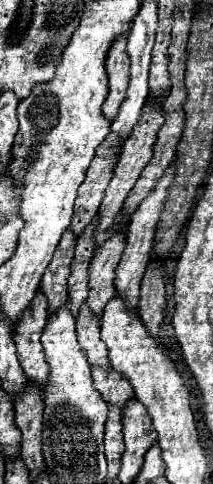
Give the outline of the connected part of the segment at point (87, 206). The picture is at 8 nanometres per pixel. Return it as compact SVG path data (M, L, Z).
M109 134L105 142L95 152L95 158L91 160L91 166L87 170L87 176L83 184L79 186L77 200L75 200L75 212L69 230L75 234L75 238L81 236L83 228L93 222L97 216L99 204L103 200L103 192L113 176L113 164L115 164L115 150L117 150L117 136Z

